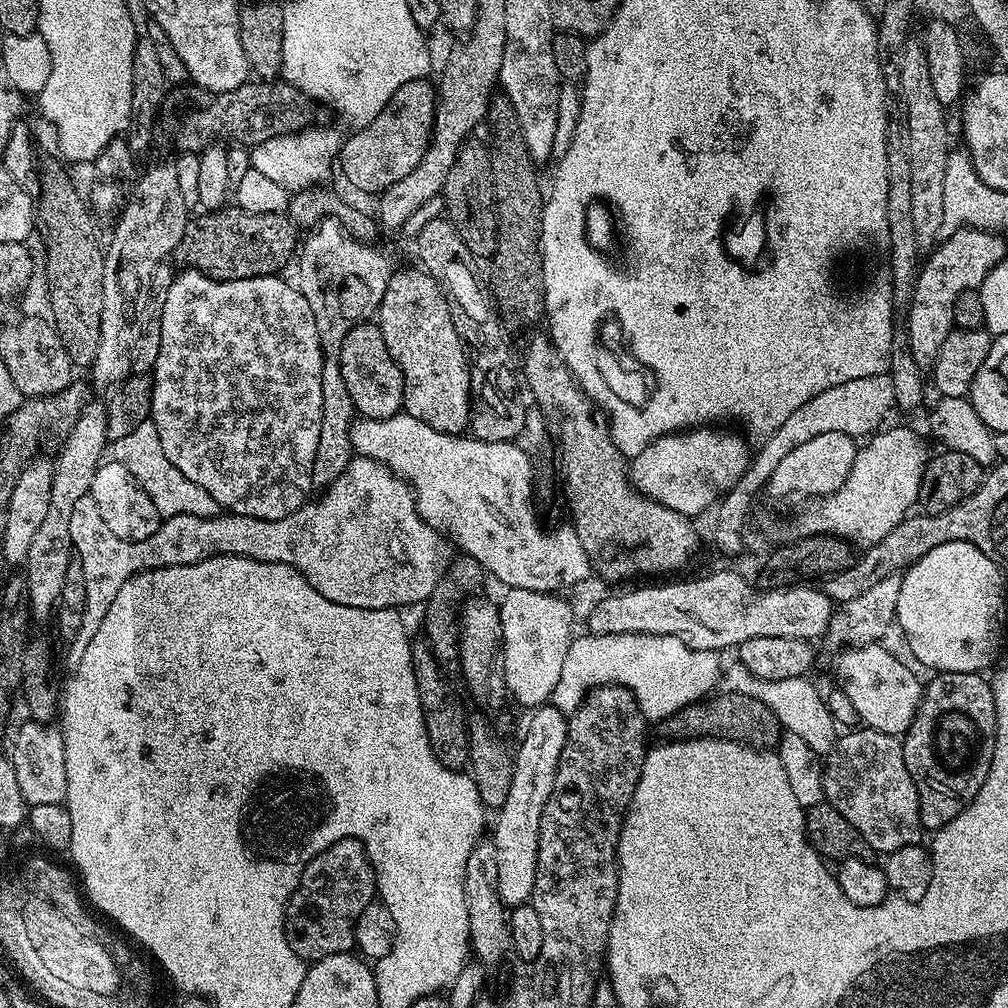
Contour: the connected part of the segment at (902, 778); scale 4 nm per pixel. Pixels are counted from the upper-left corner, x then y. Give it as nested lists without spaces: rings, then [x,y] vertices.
[[[860,726],[855,730],[845,732],[848,733],[837,739],[835,748],[826,756],[826,763],[822,768],[824,800],[833,808],[837,808],[852,823],[873,853],[887,854],[902,846],[920,844],[922,840],[920,838],[920,832],[922,833],[920,799],[918,790],[914,786],[914,778],[910,778],[910,770],[906,770],[901,737],[882,734],[867,726]]]

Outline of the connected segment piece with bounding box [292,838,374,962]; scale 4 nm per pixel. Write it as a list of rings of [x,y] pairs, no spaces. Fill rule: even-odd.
[[[349,838],[333,844],[328,851],[320,853],[320,864],[324,864],[324,868],[320,868],[316,876],[307,872],[308,884],[302,884],[304,896],[296,896],[296,924],[300,924],[300,928],[292,931],[296,935],[296,947],[293,949],[305,962],[333,956],[332,940],[328,940],[324,932],[340,928],[348,912],[363,913],[372,896],[374,900],[374,868],[361,841]],[[328,868],[340,868],[340,872],[328,872]]]

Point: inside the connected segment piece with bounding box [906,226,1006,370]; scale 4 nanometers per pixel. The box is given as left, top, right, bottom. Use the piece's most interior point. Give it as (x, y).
(963, 260)

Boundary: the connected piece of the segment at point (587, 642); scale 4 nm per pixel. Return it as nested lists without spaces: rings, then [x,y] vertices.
[[[645,632],[583,635],[577,635],[568,645],[568,653],[562,662],[562,678],[558,678],[558,686],[552,692],[551,703],[565,714],[575,712],[591,688],[597,688],[600,684],[620,684],[634,694],[645,721],[660,720],[660,722],[664,722],[681,708],[699,701],[705,694],[711,693],[713,691],[711,688],[718,684],[722,676],[722,660],[719,660],[721,657],[717,653],[692,648],[677,636],[655,636]]]

